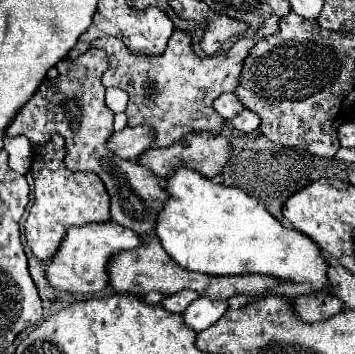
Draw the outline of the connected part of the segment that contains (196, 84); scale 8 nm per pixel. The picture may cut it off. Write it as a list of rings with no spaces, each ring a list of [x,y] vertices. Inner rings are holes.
[[[271,16],[265,26],[255,34],[255,38],[239,38],[233,48],[219,56],[197,56],[189,48],[189,34],[175,30],[165,52],[157,58],[131,54],[125,44],[115,36],[103,36],[91,42],[93,48],[107,52],[109,68],[103,74],[103,86],[115,86],[129,94],[127,104],[127,126],[151,126],[155,134],[155,146],[171,146],[177,138],[189,132],[207,130],[211,134],[221,134],[223,118],[213,110],[213,100],[223,92],[235,92],[239,86],[239,76],[243,60],[247,58],[253,44],[267,38],[279,30],[279,18]]]

